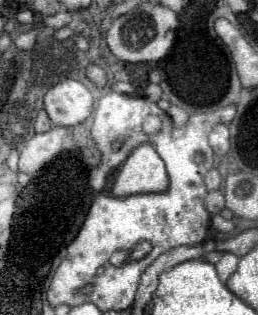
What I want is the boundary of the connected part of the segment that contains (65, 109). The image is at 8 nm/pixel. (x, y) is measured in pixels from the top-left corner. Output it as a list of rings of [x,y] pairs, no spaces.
[[[67,78],[49,88],[43,104],[55,126],[77,126],[93,112],[95,98],[83,82]]]

